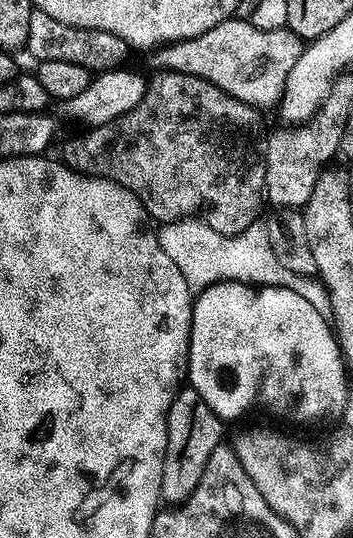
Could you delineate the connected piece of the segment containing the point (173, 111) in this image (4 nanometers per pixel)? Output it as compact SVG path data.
M176 71L154 77L137 109L129 109L129 113L113 121L90 128L88 135L69 140L63 147L62 162L82 175L108 179L129 189L142 201L148 216L154 222L156 219L156 224L198 217L217 229L217 233L241 233L257 222L259 210L265 207L266 165L260 148L255 148L260 112L201 77Z

